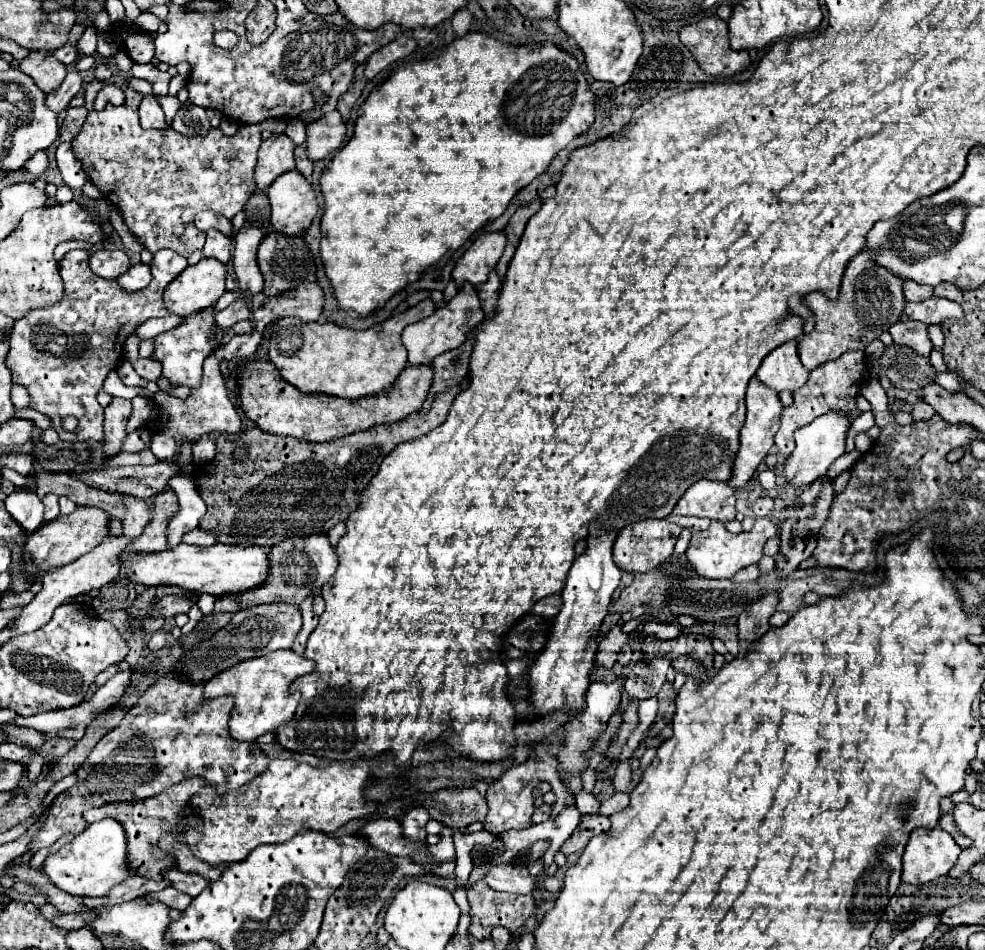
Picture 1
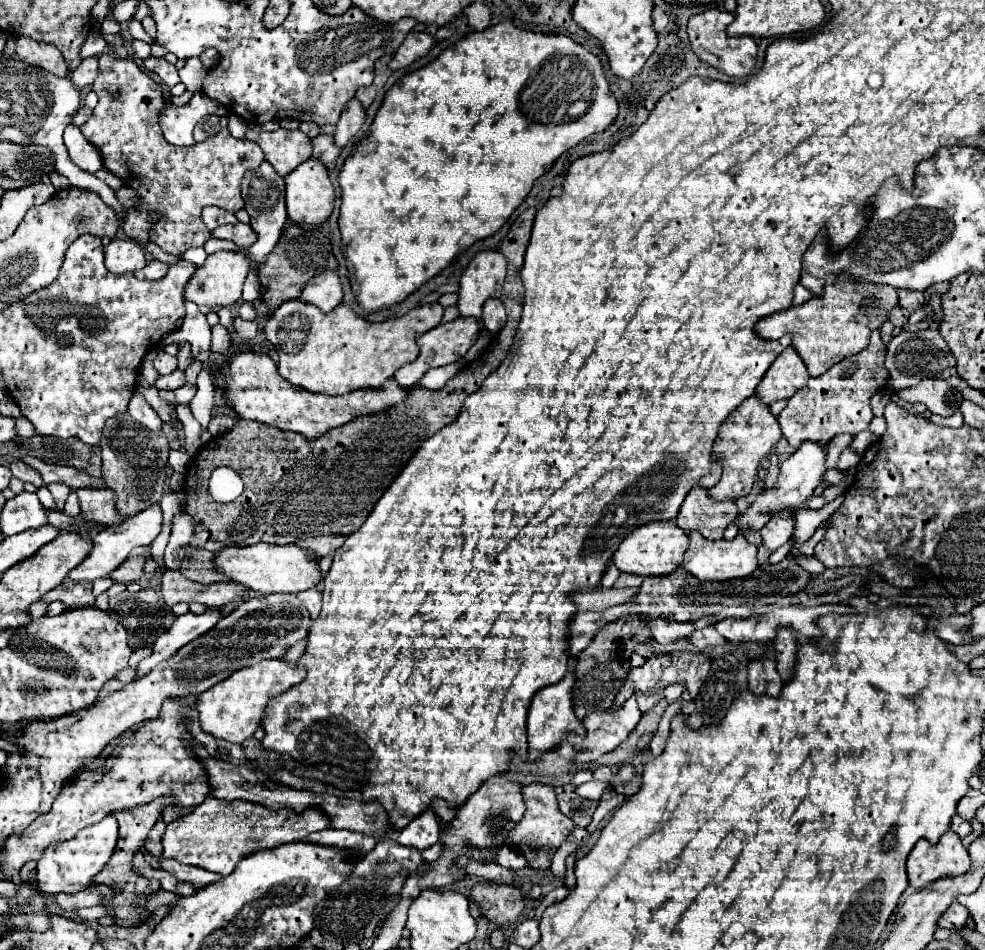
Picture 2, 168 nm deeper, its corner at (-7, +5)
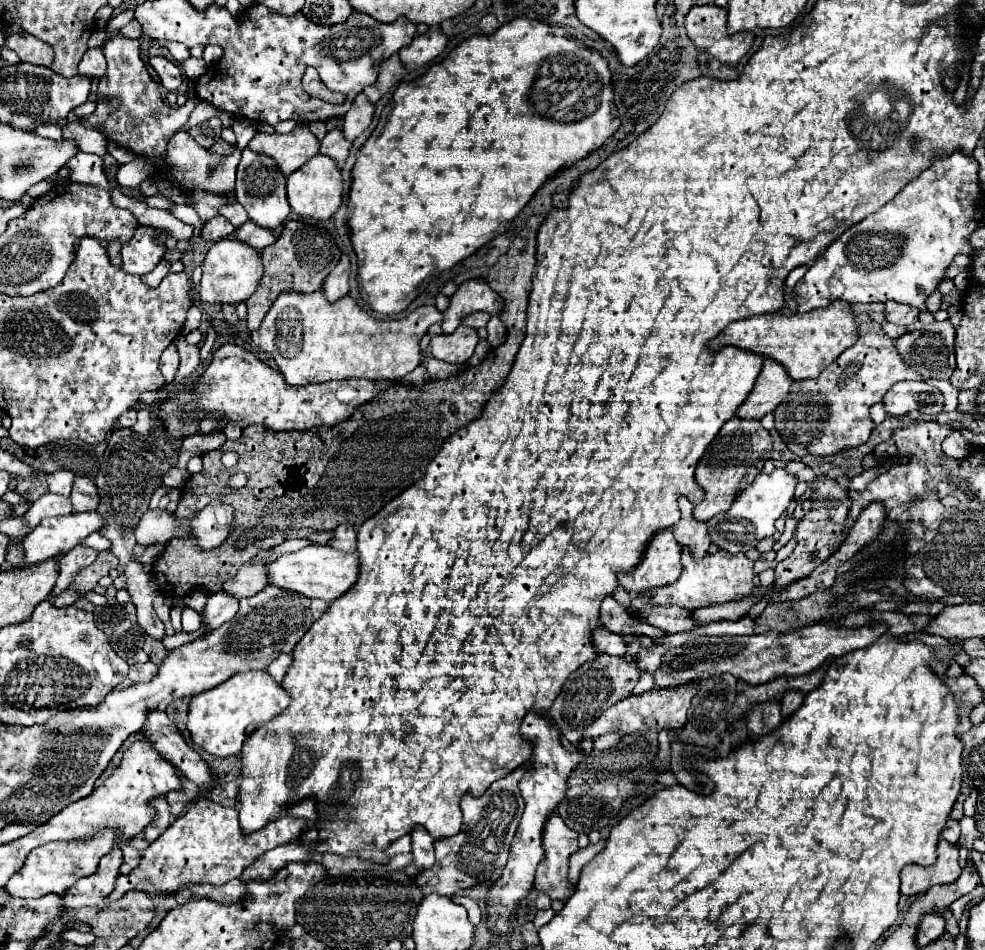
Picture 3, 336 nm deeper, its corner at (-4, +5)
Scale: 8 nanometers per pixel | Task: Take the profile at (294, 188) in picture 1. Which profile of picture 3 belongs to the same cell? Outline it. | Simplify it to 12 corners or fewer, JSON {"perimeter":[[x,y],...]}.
{"perimeter":[[328,155],[288,177],[296,215],[330,219],[344,181]]}

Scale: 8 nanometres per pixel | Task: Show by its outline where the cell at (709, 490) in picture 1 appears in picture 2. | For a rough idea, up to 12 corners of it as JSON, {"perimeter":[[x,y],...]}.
{"perimeter":[[695,485],[675,523],[721,539],[737,501],[715,501]]}

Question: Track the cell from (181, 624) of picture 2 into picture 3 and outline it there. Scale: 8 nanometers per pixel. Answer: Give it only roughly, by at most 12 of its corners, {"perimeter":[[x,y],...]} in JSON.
{"perimeter":[[226,591],[208,597],[206,631],[238,613],[238,599]]}

